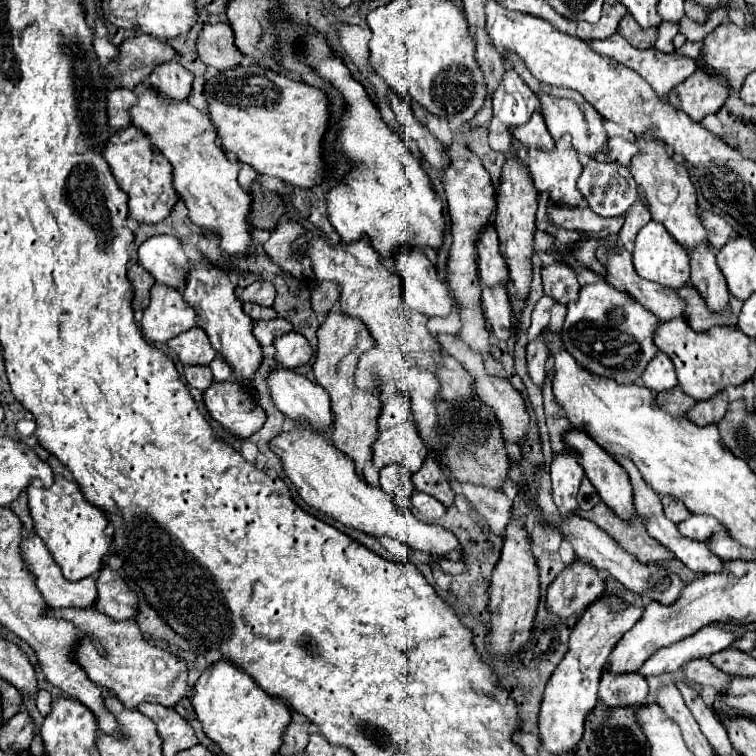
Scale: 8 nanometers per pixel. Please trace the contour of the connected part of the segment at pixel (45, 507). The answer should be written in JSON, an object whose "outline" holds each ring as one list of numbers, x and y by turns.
{"outline":[[58,478,50,488,44,488,40,480,34,480,28,486,28,506,34,520,36,534,48,546,48,552,62,568,62,574,70,582,88,578,104,566,104,556,112,554,112,538,106,536,106,514,84,500,78,484,66,478]]}

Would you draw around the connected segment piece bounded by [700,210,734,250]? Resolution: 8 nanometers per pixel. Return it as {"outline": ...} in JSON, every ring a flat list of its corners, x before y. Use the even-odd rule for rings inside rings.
{"outline":[[706,210,706,212,700,214,700,222,704,224,704,228,708,232,710,246,716,248,716,250,720,250,730,240,730,236,734,234,732,226,722,216,718,216,718,214,710,212,710,210]]}

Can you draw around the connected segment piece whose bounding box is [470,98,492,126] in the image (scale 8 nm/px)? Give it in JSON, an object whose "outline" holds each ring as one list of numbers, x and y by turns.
{"outline":[[490,98,486,100,486,106,476,114,476,118,470,122,472,126,482,126,482,124,488,124,488,120,490,120,490,116,492,116,492,104,490,104]]}

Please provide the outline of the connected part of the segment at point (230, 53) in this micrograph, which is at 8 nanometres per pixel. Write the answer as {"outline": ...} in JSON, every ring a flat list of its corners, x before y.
{"outline":[[204,24,196,48,200,60,220,72,242,64,242,54,234,46,234,32,228,24]]}

